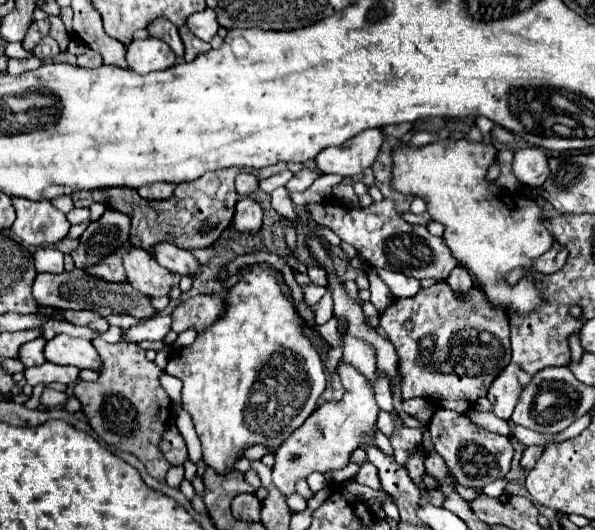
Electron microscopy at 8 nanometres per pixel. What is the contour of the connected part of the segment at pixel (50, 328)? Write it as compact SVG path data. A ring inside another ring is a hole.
M48 320L44 326L42 326L42 338L50 340L58 334L70 334L70 336L82 336L86 340L92 340L94 338L94 332L90 328L82 328L82 326L74 326L66 320Z

